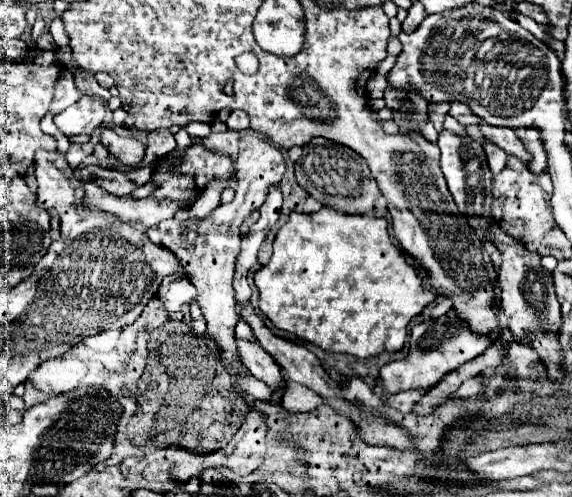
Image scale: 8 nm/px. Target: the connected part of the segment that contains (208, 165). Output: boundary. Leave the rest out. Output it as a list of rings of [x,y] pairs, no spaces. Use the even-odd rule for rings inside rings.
[[[194,139],[192,145],[182,151],[182,155],[178,155],[178,151],[174,149],[154,161],[152,181],[156,183],[156,189],[152,191],[152,195],[158,201],[170,199],[170,201],[176,201],[176,203],[182,203],[188,207],[194,203],[194,187],[204,189],[208,183],[212,183],[212,179],[232,183],[234,177],[236,177],[236,169],[234,169],[234,161],[230,155],[210,151],[202,145],[202,139]]]

